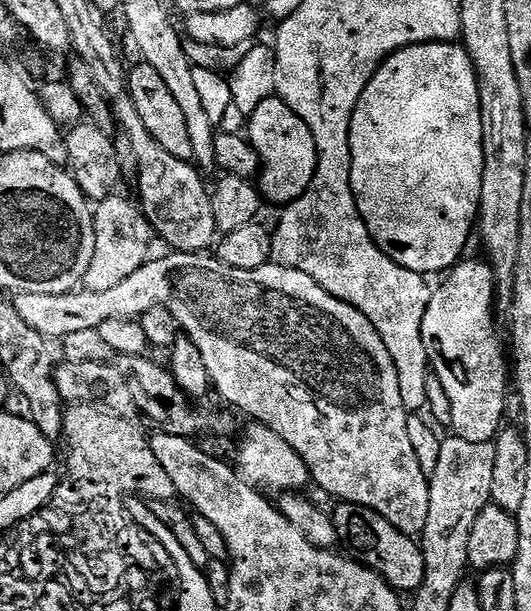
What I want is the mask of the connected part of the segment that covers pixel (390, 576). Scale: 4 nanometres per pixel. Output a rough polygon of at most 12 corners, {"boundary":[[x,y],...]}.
{"boundary":[[366,506],[330,515],[339,547],[397,593],[424,577],[419,543]]}

